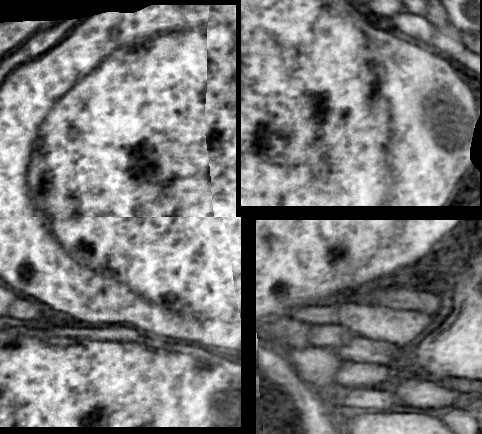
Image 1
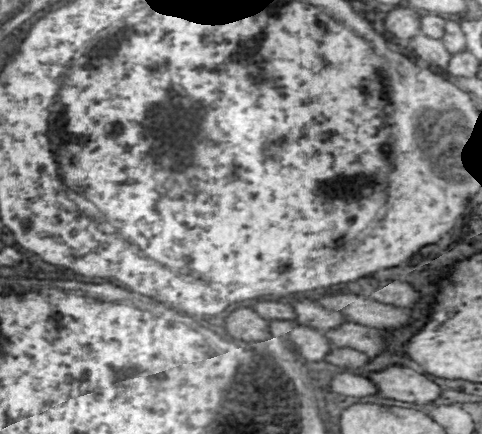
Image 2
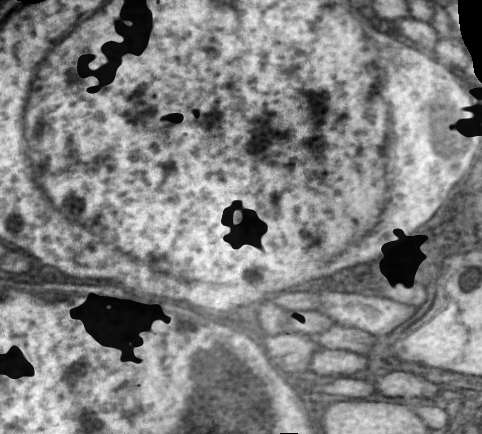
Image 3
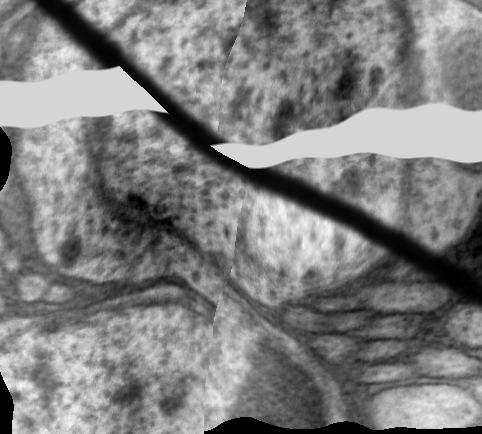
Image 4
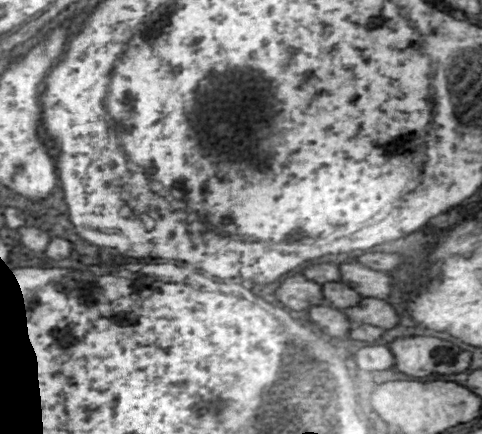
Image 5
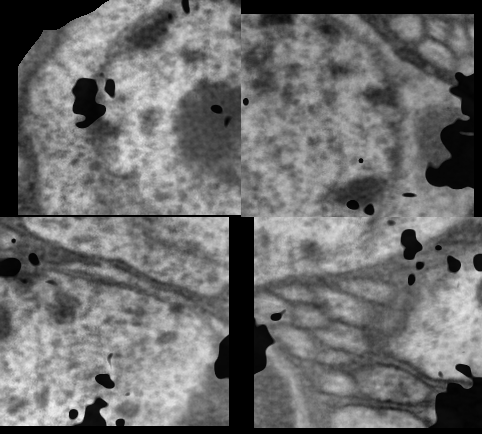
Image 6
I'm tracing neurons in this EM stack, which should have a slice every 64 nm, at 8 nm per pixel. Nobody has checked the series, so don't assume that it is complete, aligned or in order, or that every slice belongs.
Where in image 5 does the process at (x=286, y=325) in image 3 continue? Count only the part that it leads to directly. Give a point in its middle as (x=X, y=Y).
(x=298, y=295)

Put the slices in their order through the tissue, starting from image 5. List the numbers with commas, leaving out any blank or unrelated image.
5, 6, 2, 4, 1, 3

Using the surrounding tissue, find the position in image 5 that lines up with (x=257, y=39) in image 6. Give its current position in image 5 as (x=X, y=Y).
(x=285, y=3)

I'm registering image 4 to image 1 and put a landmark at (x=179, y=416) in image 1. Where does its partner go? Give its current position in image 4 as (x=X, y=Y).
(x=216, y=360)

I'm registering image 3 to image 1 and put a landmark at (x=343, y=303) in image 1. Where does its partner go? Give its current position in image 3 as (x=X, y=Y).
(x=317, y=289)

